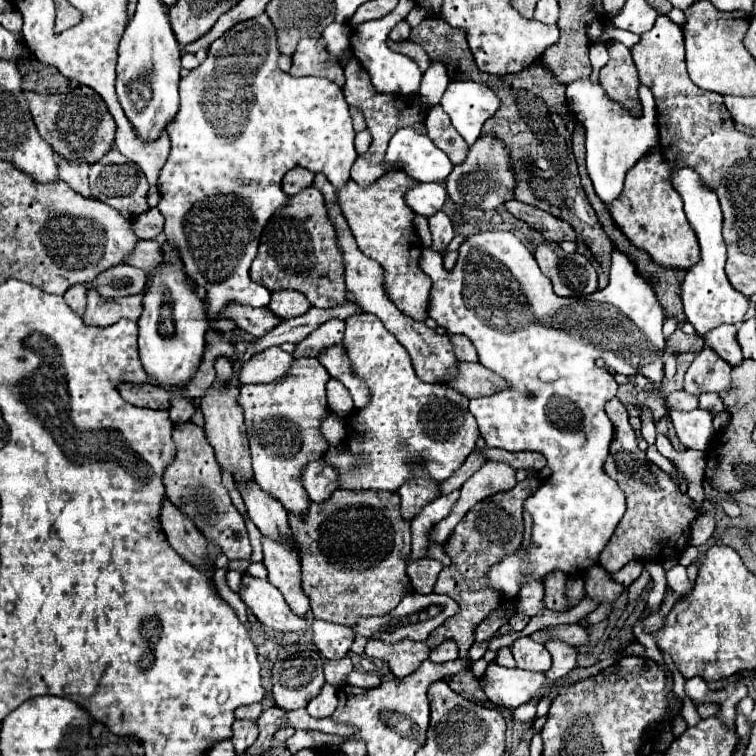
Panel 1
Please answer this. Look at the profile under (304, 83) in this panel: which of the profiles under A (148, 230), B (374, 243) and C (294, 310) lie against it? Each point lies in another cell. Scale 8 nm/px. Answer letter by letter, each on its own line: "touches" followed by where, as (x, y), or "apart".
A: touches (163, 220)
B: touches (343, 186)
C: touches (269, 300)

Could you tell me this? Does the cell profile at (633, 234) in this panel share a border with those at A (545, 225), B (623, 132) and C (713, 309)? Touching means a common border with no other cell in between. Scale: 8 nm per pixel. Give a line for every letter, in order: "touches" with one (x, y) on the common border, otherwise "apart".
A: apart
B: touches (624, 179)
C: touches (688, 222)

